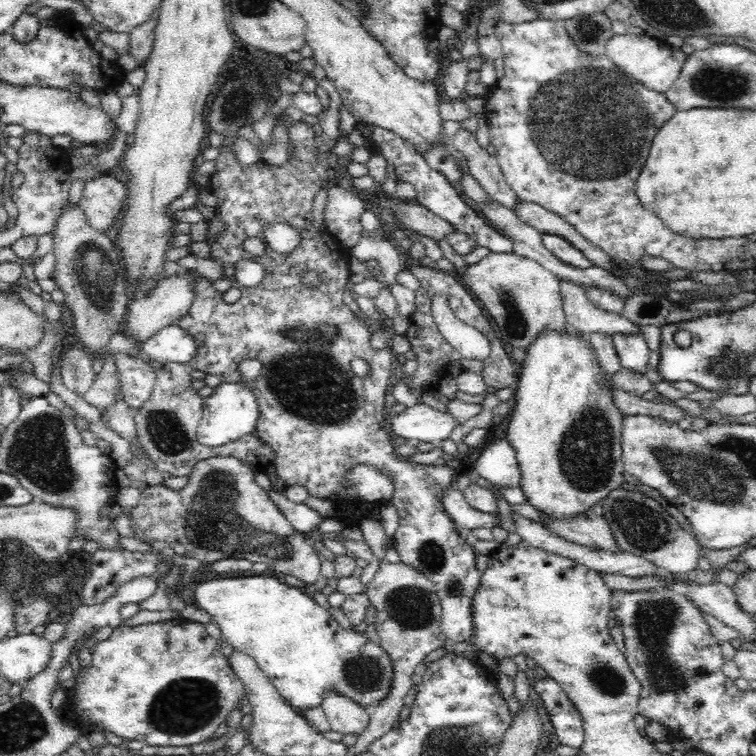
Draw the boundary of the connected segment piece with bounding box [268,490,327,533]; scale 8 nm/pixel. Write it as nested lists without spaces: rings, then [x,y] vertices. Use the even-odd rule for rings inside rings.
[[[268,490],[268,495],[276,503],[290,525],[298,533],[308,533],[318,530],[318,526],[327,516],[322,516],[320,512],[309,508],[305,503],[294,503],[282,491],[274,492]]]

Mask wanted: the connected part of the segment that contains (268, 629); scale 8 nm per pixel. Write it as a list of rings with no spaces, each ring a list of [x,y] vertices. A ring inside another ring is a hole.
[[[263,574],[236,578],[212,578],[197,585],[196,590],[194,590],[194,598],[194,604],[198,608],[208,611],[211,620],[219,625],[222,637],[226,638],[227,642],[230,643],[234,649],[238,649],[238,651],[242,651],[256,659],[259,668],[267,675],[270,683],[278,689],[282,698],[297,711],[303,712],[304,710],[319,708],[323,704],[323,697],[326,696],[328,692],[344,694],[344,696],[349,697],[364,708],[366,708],[366,706],[373,706],[373,708],[375,708],[384,698],[387,698],[388,693],[391,692],[395,671],[393,670],[391,658],[388,657],[388,653],[382,649],[379,643],[372,643],[372,641],[364,637],[362,630],[358,629],[356,632],[352,632],[352,629],[344,629],[336,619],[330,615],[328,609],[324,609],[324,607],[318,605],[313,597],[300,587],[287,585],[278,578],[265,576]]]

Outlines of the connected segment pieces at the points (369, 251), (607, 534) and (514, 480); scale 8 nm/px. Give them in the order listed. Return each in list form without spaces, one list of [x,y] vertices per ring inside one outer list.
[[[366,209],[360,216],[362,235],[358,244],[351,249],[351,256],[368,261],[376,259],[379,262],[381,277],[380,286],[390,286],[396,282],[396,274],[404,269],[406,254],[392,242],[380,227],[380,219],[376,212]]]
[[[592,509],[580,517],[571,518],[570,521],[550,521],[545,514],[541,516],[548,523],[546,528],[558,537],[601,552],[619,552],[608,522]]]
[[[508,438],[492,440],[476,460],[473,472],[478,472],[490,484],[500,488],[516,488],[520,486],[520,466],[512,446],[508,443]]]

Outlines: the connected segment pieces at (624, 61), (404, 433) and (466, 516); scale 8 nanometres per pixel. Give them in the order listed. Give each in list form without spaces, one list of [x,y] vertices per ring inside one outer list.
[[[625,33],[614,35],[607,43],[607,56],[630,77],[635,78],[642,85],[646,86],[654,93],[665,93],[672,88],[674,81],[679,77],[682,70],[682,62],[678,62],[672,56],[673,49],[666,44],[665,40],[642,35]]]
[[[420,402],[390,418],[390,435],[437,444],[450,438],[458,425],[449,412],[438,412]]]
[[[450,484],[443,492],[443,507],[449,513],[452,522],[457,528],[465,528],[470,531],[479,528],[499,531],[498,513],[481,513],[473,509],[466,501],[463,492]]]

